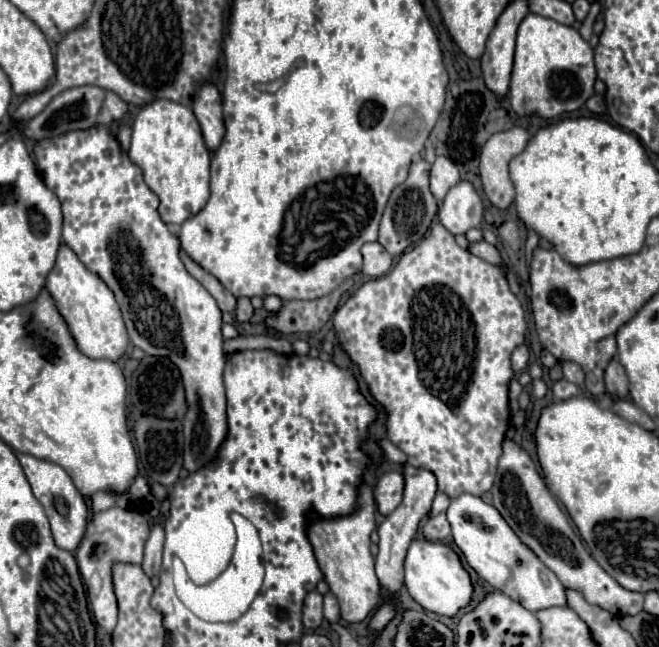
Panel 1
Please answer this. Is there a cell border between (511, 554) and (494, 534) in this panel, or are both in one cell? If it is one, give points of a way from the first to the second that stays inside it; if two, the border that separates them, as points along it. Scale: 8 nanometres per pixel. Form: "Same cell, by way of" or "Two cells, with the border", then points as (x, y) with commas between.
Same cell, by way of (499, 546)

